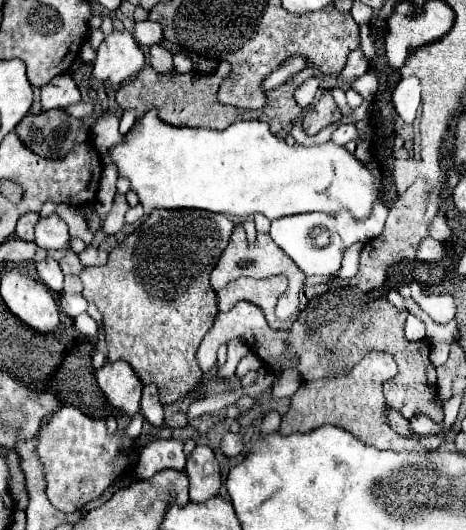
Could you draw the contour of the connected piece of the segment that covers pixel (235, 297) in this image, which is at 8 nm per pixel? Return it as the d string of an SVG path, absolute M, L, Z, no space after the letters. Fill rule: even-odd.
M282 275L268 279L236 279L216 293L218 313L230 311L238 301L250 301L264 311L264 317L272 329L286 329L290 321L280 321L274 313L280 295L288 289L288 279Z

